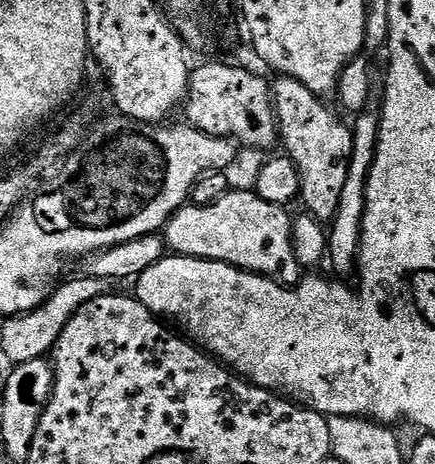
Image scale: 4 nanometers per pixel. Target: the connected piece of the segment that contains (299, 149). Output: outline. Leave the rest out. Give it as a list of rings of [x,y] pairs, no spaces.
[[[279,76],[272,85],[274,94],[274,113],[278,116],[278,132],[281,144],[286,144],[285,156],[289,157],[296,171],[300,175],[300,202],[301,208],[311,213],[317,221],[329,223],[334,220],[336,207],[340,207],[340,194],[344,188],[344,182],[348,180],[348,163],[352,159],[353,128],[346,125],[329,109],[327,102],[317,97],[304,83],[300,83],[291,77]]]

